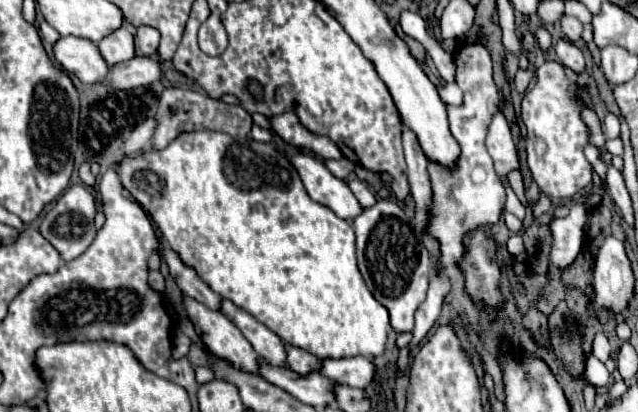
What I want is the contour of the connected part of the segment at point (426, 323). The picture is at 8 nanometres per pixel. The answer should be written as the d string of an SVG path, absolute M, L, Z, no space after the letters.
M473 44L467 48L461 48L455 54L455 64L457 64L457 84L463 90L463 104L461 106L447 106L449 112L449 124L455 140L461 146L461 158L459 164L453 172L443 170L443 166L429 162L429 174L431 174L431 184L433 184L433 194L435 194L435 218L431 220L431 234L439 238L441 244L441 260L439 266L443 266L443 274L433 268L433 276L429 282L429 292L425 302L419 306L415 312L415 328L413 328L413 340L409 346L405 346L399 352L397 358L397 368L399 372L405 372L409 368L409 354L419 342L429 334L429 330L435 326L439 314L441 314L441 304L445 294L451 290L453 282L461 278L459 270L459 258L463 256L463 234L477 228L477 226L491 226L499 222L505 206L505 188L501 180L495 174L493 160L487 152L485 139L491 118L499 110L499 92L493 82L493 62L491 54L485 46Z

